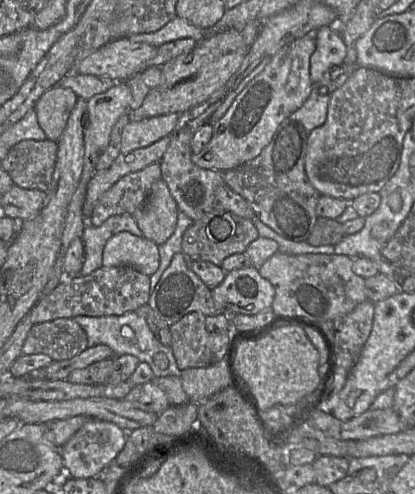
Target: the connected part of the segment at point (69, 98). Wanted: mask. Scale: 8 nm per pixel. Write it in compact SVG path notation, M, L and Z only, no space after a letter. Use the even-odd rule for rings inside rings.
M55 86L47 90L36 102L34 109L37 121L47 139L58 141L77 99L72 89Z

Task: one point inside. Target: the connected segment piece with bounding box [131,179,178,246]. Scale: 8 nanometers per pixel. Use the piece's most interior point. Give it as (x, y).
(157, 219)

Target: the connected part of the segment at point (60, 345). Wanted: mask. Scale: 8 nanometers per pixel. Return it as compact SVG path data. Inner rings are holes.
M59 318L32 326L23 355L45 354L54 362L69 360L87 347L87 334L73 318Z

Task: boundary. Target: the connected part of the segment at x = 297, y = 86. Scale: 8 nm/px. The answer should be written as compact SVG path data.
M309 33L271 56L265 69L236 96L226 113L212 123L212 137L200 152L192 153L193 163L203 169L226 171L257 157L269 144L280 123L309 97L313 89L310 57L315 48L315 34Z

